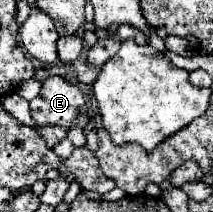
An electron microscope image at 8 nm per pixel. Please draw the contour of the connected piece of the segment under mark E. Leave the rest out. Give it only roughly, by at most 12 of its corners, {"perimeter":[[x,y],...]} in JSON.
{"perimeter":[[49,76],[31,102],[39,126],[87,126],[83,92]]}

